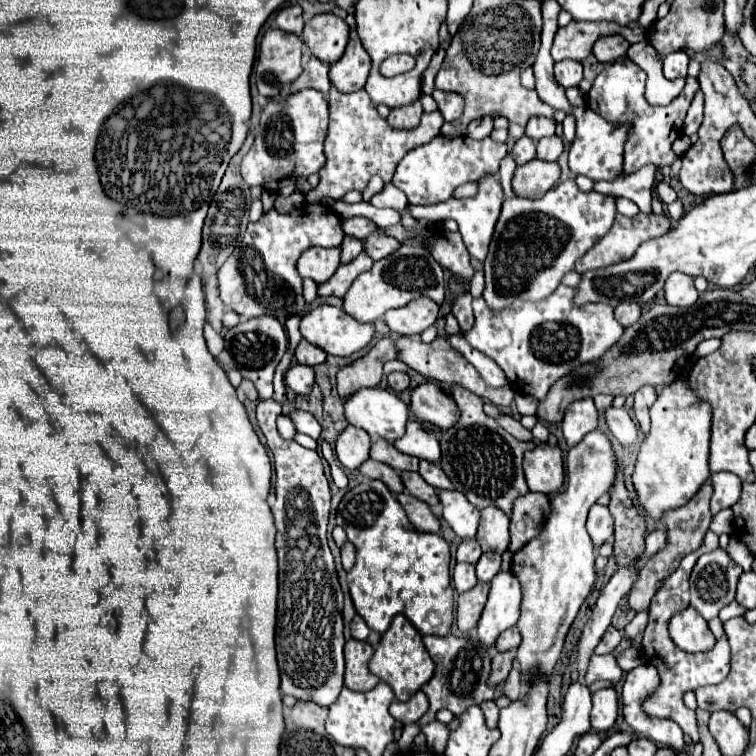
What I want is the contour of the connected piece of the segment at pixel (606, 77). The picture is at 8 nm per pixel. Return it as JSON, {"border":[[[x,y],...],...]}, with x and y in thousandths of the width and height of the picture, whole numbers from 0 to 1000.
{"border":[[[821,75],[790,99],[790,104],[784,107],[782,120],[776,123],[776,139],[808,163],[827,163],[827,160],[837,163],[837,171],[832,173],[832,184],[827,189],[827,229],[837,229],[856,216],[866,216],[872,221],[880,221],[880,218],[890,216],[890,210],[896,208],[888,200],[888,189],[896,181],[896,176],[890,179],[893,157],[901,155],[906,142],[914,139],[922,120],[925,120],[925,107],[919,102],[909,102],[906,118],[896,131],[890,131],[880,142],[864,142],[853,134],[851,94],[840,83],[835,83],[832,78]]]}

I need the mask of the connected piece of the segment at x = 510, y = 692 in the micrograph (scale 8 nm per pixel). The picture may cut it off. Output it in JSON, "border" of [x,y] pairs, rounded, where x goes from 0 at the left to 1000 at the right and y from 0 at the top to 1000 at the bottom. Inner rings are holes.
{"border":[[[684,874],[679,877],[679,885],[676,885],[676,890],[673,890],[673,896],[665,906],[665,919],[676,927],[689,922],[689,882],[687,882]]]}

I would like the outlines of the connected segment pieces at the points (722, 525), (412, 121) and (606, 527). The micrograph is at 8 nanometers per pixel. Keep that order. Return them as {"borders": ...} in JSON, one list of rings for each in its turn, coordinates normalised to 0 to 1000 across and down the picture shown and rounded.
{"borders":[[[[967,673],[951,676],[940,689],[940,702],[948,708],[954,708],[954,705],[967,708],[970,705],[970,676]]],[[[546,134],[546,139],[536,139],[530,144],[517,144],[512,160],[525,171],[546,171],[554,165],[557,152],[560,152],[557,134]]],[[[784,668],[776,684],[776,702],[784,713],[787,724],[795,724],[798,718],[811,716],[811,684],[803,671]]]]}

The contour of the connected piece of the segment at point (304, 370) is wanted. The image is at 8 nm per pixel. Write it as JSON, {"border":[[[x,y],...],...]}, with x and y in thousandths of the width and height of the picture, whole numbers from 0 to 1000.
{"border":[[[388,483],[380,496],[377,496],[377,507],[382,515],[388,515],[393,522],[403,522],[411,517],[414,507],[417,507],[417,493],[411,485],[401,485],[401,483]]]}

